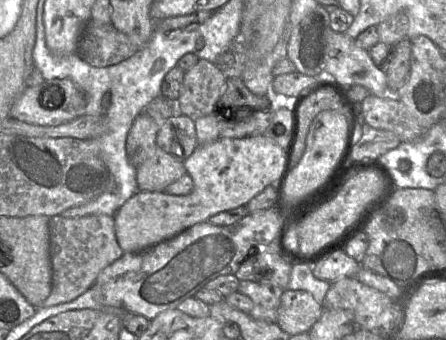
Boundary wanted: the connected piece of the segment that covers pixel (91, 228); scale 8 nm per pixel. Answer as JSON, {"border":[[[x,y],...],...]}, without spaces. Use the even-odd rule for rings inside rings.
{"border":[[[104,214],[76,218],[62,215],[50,217],[49,240],[52,289],[41,304],[42,307],[55,306],[78,298],[94,285],[104,268],[124,254],[116,239],[114,218]]]}

